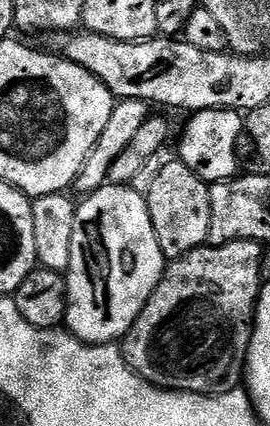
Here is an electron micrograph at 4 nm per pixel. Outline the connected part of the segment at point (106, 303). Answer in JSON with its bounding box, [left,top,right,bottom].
[65,183,166,345]

